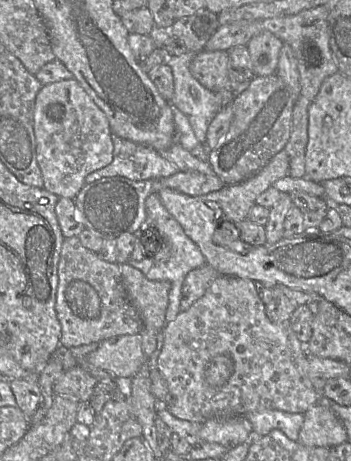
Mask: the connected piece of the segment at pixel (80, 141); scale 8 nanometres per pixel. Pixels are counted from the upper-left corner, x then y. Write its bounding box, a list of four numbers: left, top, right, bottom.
[33,78,114,200]

